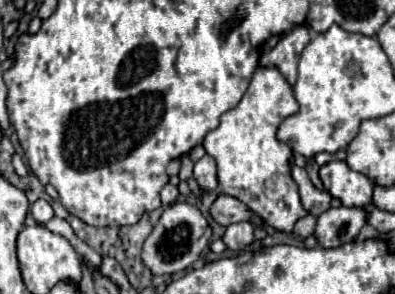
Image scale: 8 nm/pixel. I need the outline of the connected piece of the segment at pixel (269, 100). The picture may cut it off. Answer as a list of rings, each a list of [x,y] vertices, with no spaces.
[[[258,67],[242,101],[220,117],[220,125],[204,137],[204,149],[218,163],[218,183],[224,195],[232,195],[256,211],[264,223],[292,231],[294,223],[308,215],[302,207],[298,185],[290,175],[292,149],[276,139],[278,125],[298,113],[300,105],[292,87],[276,67]]]

